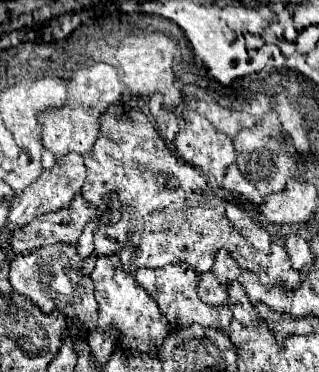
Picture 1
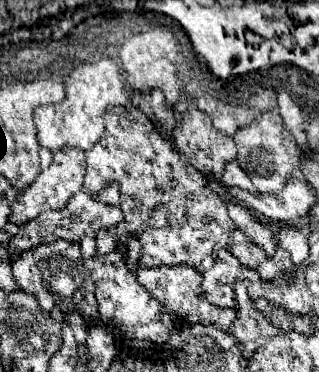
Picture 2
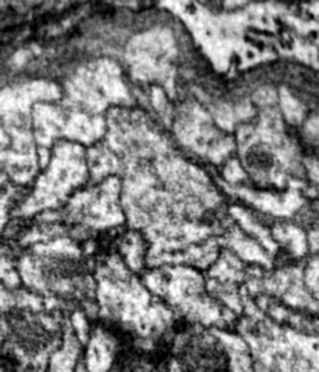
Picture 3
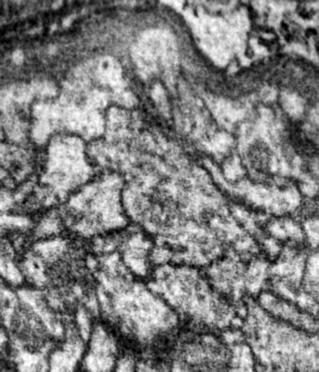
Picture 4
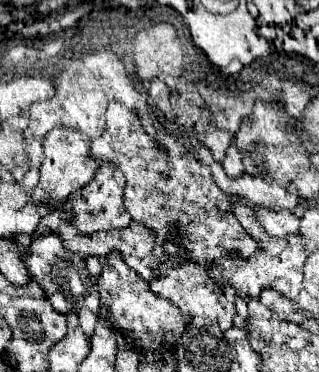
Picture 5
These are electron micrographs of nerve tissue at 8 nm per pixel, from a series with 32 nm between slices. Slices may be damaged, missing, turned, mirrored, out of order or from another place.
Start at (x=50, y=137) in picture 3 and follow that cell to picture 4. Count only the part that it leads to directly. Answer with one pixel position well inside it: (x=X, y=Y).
(x=88, y=89)

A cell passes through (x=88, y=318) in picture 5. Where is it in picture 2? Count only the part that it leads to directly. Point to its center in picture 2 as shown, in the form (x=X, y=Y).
(x=77, y=323)

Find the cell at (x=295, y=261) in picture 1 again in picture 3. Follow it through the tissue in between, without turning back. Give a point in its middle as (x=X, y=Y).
(x=291, y=236)

